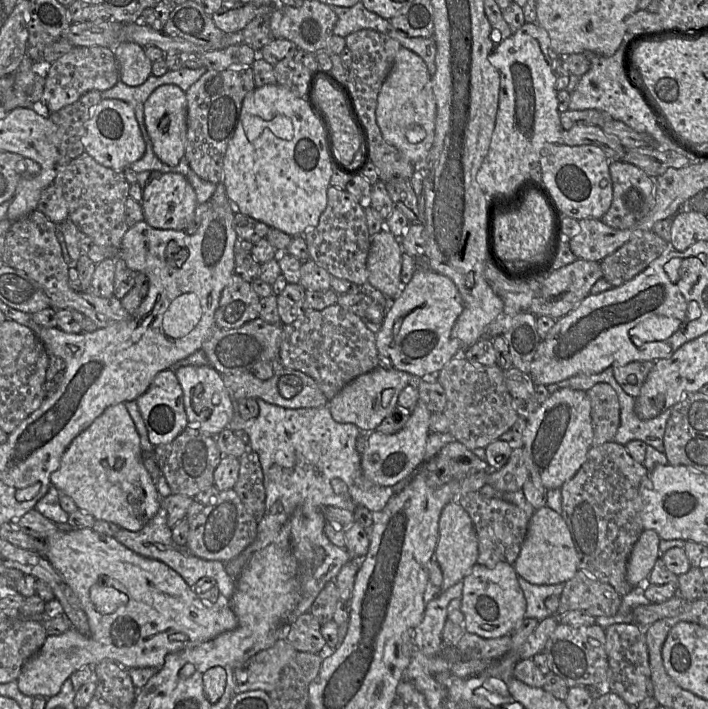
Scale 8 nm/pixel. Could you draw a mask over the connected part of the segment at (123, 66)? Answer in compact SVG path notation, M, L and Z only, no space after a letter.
M122 41L113 49L119 66L120 80L124 84L130 87L139 86L152 75L153 62L146 56L144 47Z

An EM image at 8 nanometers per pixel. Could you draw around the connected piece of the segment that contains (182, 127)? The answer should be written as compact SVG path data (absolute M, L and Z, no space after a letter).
M176 85L156 88L144 104L144 121L155 155L165 164L176 166L185 155L187 141L186 93Z

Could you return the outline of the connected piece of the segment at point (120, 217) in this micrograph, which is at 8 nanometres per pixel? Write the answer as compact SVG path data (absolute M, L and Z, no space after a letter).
M83 153L67 165L57 167L54 184L62 190L68 206L69 219L83 234L99 246L120 249L123 237L129 229L126 223L125 203L129 197L130 183L123 173L106 168L87 153Z

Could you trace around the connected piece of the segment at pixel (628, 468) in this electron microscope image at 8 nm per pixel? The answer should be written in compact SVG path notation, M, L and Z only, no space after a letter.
M607 442L592 446L577 473L560 488L560 515L571 533L579 558L579 570L610 584L621 596L633 588L626 578L627 563L644 530L641 511L647 479L647 468L635 461L624 445Z

